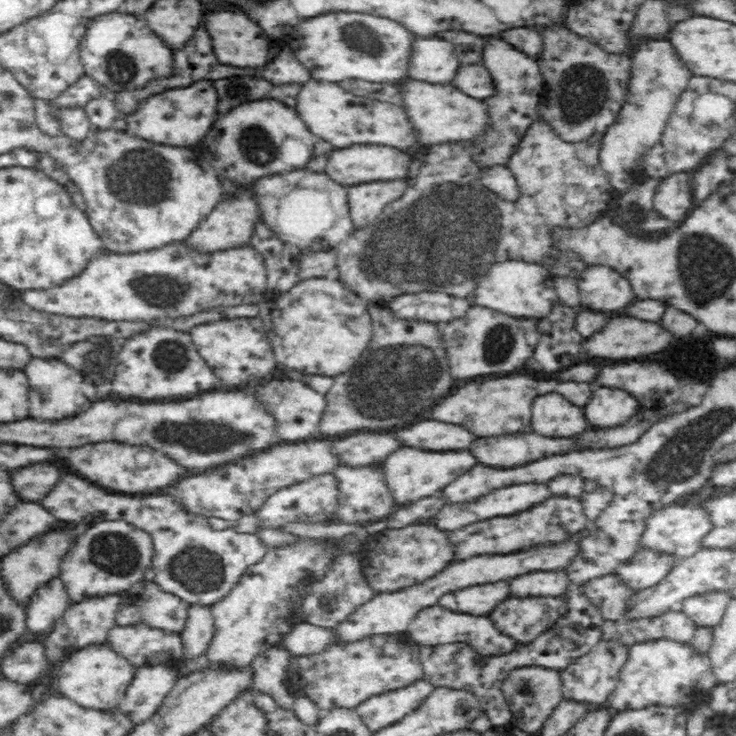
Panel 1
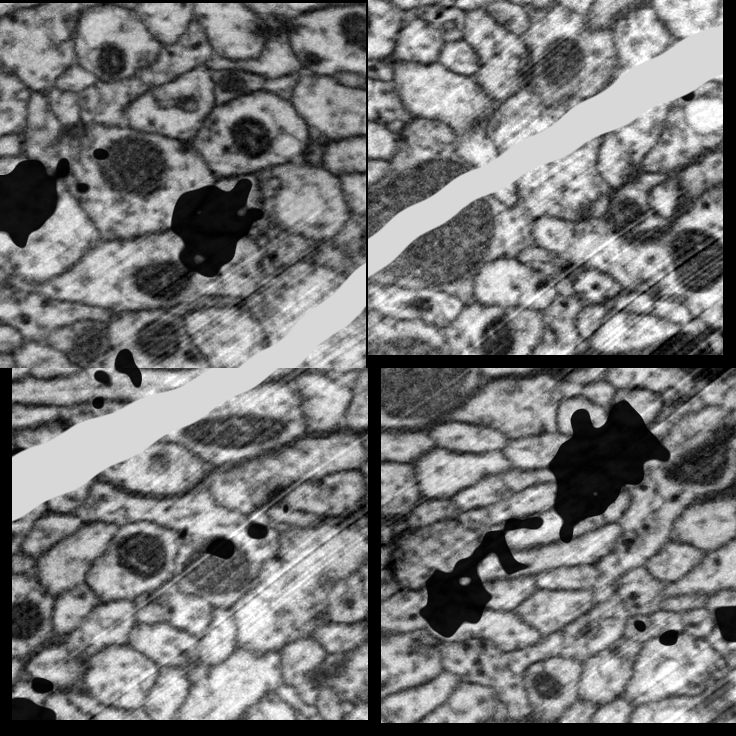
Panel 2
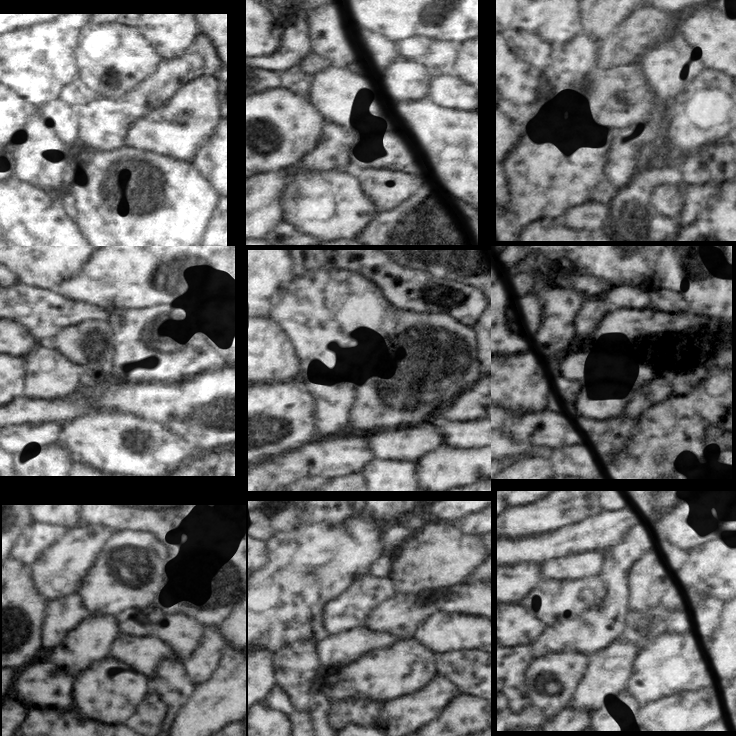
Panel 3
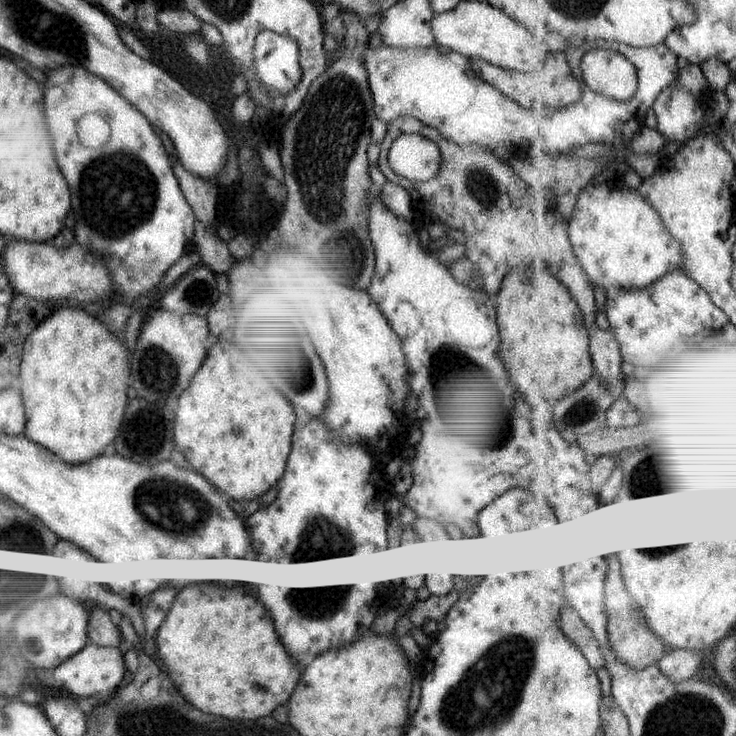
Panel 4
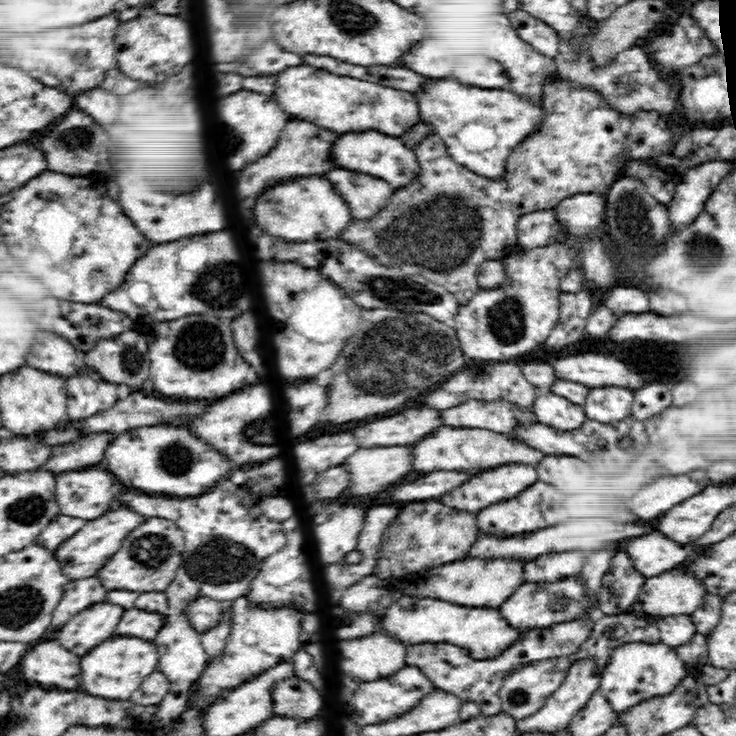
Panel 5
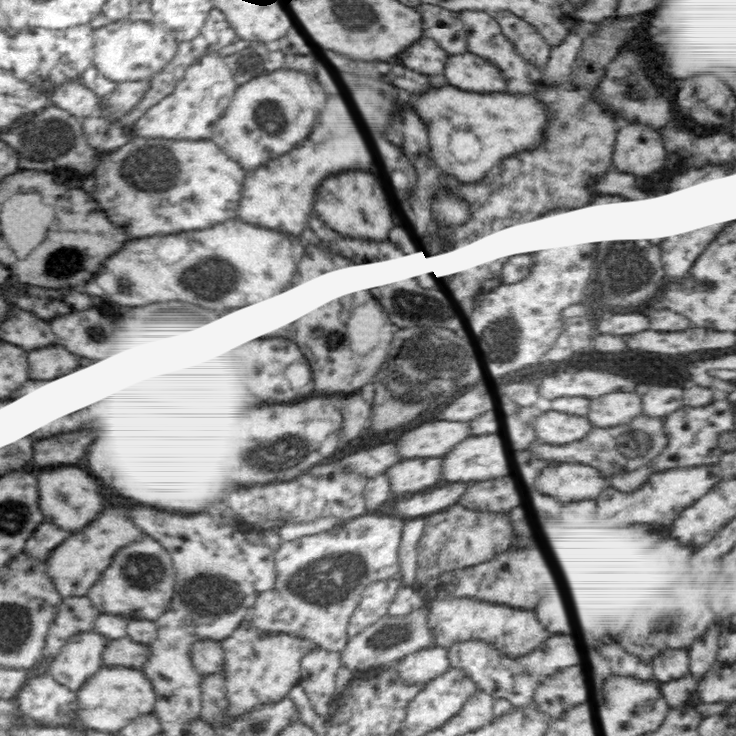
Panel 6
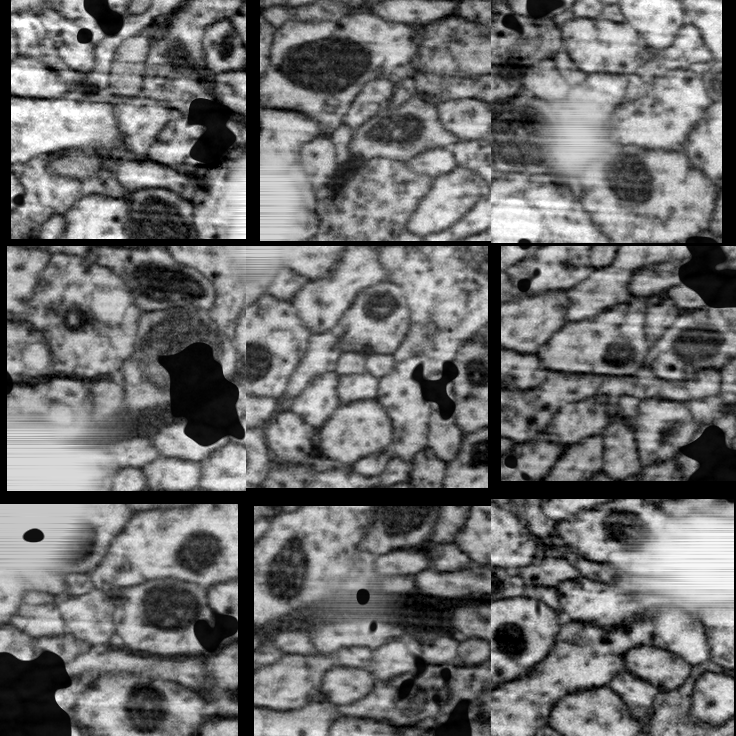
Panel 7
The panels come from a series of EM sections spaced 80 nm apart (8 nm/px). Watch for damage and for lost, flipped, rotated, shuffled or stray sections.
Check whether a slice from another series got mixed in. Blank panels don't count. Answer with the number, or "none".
4

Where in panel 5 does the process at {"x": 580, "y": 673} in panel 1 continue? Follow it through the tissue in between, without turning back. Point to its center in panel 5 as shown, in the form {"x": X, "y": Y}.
{"x": 561, "y": 708}

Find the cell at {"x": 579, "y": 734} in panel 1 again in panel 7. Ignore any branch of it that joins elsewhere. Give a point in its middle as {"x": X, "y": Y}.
{"x": 620, "y": 454}

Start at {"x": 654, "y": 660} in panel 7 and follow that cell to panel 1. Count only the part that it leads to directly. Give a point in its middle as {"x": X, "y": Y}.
{"x": 357, "y": 164}

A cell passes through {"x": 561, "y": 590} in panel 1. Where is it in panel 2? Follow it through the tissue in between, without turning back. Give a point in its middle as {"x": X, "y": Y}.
{"x": 576, "y": 577}

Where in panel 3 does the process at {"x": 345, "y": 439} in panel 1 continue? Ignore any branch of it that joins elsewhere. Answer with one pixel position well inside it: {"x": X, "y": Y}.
{"x": 412, "y": 446}

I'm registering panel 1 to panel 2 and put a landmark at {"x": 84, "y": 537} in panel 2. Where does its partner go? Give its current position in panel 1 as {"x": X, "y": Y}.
{"x": 60, "y": 533}

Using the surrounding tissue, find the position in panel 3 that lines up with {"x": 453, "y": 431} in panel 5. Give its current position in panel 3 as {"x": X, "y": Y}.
{"x": 467, "y": 448}

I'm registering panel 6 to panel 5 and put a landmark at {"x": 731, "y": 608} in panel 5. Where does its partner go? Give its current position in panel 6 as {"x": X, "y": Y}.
{"x": 725, "y": 637}

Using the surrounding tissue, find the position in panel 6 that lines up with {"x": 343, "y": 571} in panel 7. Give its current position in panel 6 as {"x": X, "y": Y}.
{"x": 561, "y": 332}

